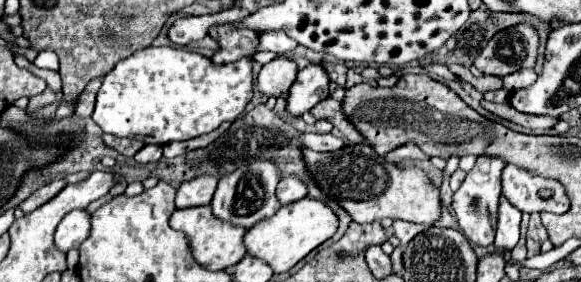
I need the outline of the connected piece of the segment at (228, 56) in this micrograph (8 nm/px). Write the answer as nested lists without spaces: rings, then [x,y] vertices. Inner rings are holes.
[[[231,24],[213,26],[209,34],[221,44],[221,50],[211,58],[217,64],[227,64],[243,56],[253,56],[259,46],[259,34],[255,30],[231,30]]]

